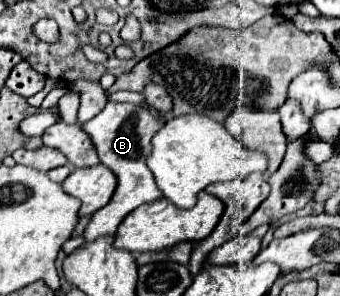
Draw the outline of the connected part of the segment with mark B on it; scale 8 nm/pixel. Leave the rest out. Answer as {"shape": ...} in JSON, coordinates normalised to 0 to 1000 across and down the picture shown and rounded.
{"shape":[[[324,341],[276,402],[265,402],[241,422],[247,449],[259,449],[259,463],[271,470],[276,497],[282,497],[294,551],[312,557],[347,605],[347,632],[341,632],[324,686],[312,699],[300,699],[294,713],[282,713],[247,774],[253,828],[282,814],[288,801],[335,794],[347,760],[382,713],[476,666],[476,645],[459,639],[453,591],[429,557],[429,530],[441,517],[441,470],[471,429],[476,429],[476,416],[459,409],[429,368],[400,361],[388,348],[341,348],[341,341]]]}

